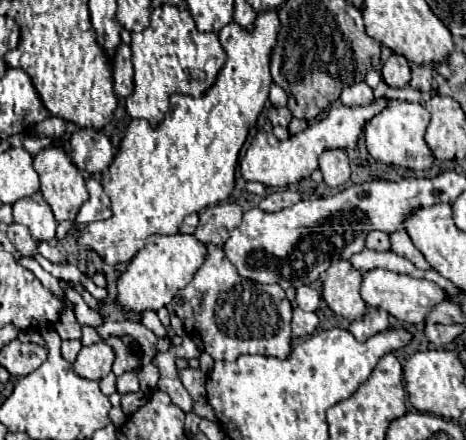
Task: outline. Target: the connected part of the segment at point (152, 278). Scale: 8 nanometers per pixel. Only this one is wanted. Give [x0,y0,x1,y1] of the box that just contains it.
[117,234,207,312]

